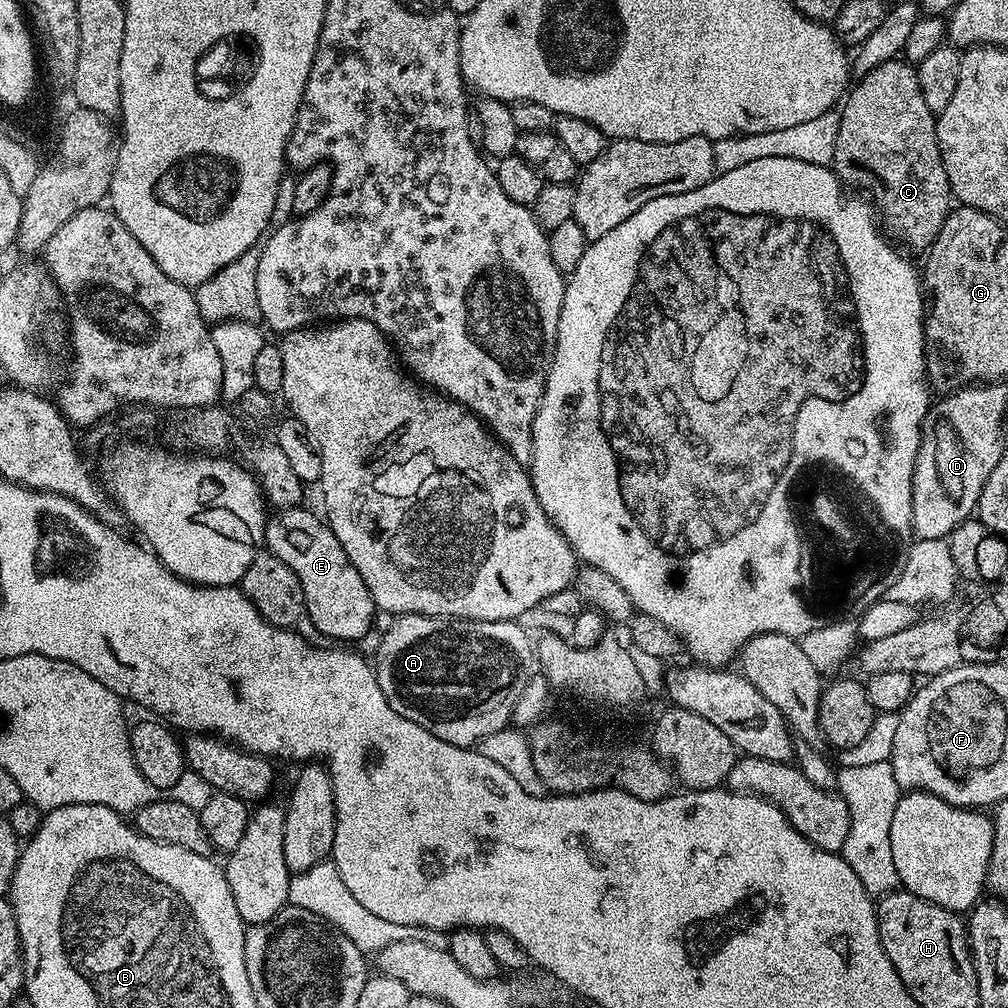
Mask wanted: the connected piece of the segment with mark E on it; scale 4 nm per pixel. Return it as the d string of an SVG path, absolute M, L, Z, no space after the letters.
M305 506L285 508L279 514L267 517L264 526L264 544L267 551L274 553L294 574L298 574L298 582L302 582L304 595L304 610L307 619L312 619L312 624L324 636L329 636L332 642L348 642L344 640L360 640L372 628L372 619L378 616L378 609L370 590L366 590L366 582L362 582L362 574L354 570L352 563L346 558L346 550L342 550L342 542L334 538L334 530L319 515L315 516Z

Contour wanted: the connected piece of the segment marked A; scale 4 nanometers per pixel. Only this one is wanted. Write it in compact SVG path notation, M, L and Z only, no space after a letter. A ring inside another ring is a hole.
M400 614L396 620L384 632L384 637L380 640L380 645L376 648L376 660L374 667L376 670L376 681L386 694L386 702L402 718L410 718L410 722L418 722L422 730L430 730L434 738L442 738L442 742L450 742L454 746L470 748L479 745L486 734L498 734L498 730L509 727L514 710L514 702L518 702L518 694L522 694L522 686L526 686L530 675L530 669L534 664L534 644L528 641L528 636L524 633L523 623L514 620L458 620L455 618L445 618L442 616L423 616L422 614Z

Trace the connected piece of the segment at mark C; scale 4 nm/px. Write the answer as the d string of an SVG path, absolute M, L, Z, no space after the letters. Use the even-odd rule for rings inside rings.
M903 58L882 62L851 85L850 91L843 97L839 113L838 142L832 164L841 185L869 192L864 194L874 201L883 231L893 241L901 240L905 249L931 248L942 230L942 222L946 222L953 207L954 197L946 178L946 166L942 166L938 150L936 116L922 98L922 86L918 82L916 68Z

